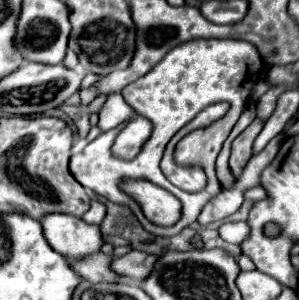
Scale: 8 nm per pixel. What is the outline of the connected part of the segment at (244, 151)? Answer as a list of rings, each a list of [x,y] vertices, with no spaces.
[[[254,119],[254,123],[240,133],[240,137],[232,143],[232,155],[230,155],[230,167],[232,167],[232,173],[238,177],[248,159],[252,157],[252,145],[254,145],[254,139],[258,137],[258,133],[262,131],[264,127],[264,119]]]

